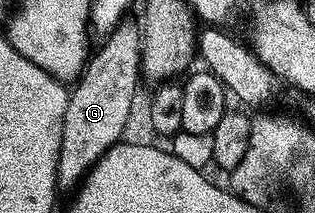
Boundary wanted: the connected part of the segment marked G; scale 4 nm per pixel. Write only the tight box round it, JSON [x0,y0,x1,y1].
[57,21,143,192]

